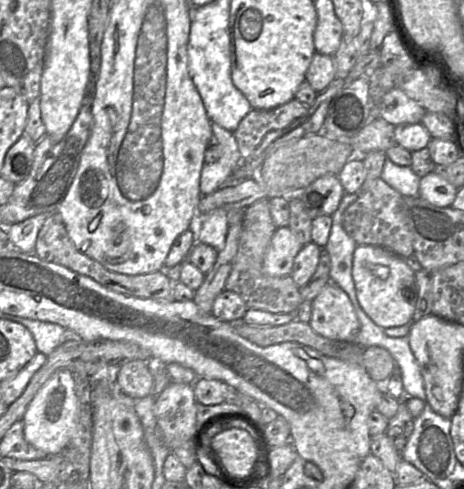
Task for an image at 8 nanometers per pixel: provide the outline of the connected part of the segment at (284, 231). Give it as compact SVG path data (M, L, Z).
M279 227L274 232L268 249L263 259L263 271L273 277L287 276L291 274L293 262L299 251L304 245L299 241L296 235L286 227Z

